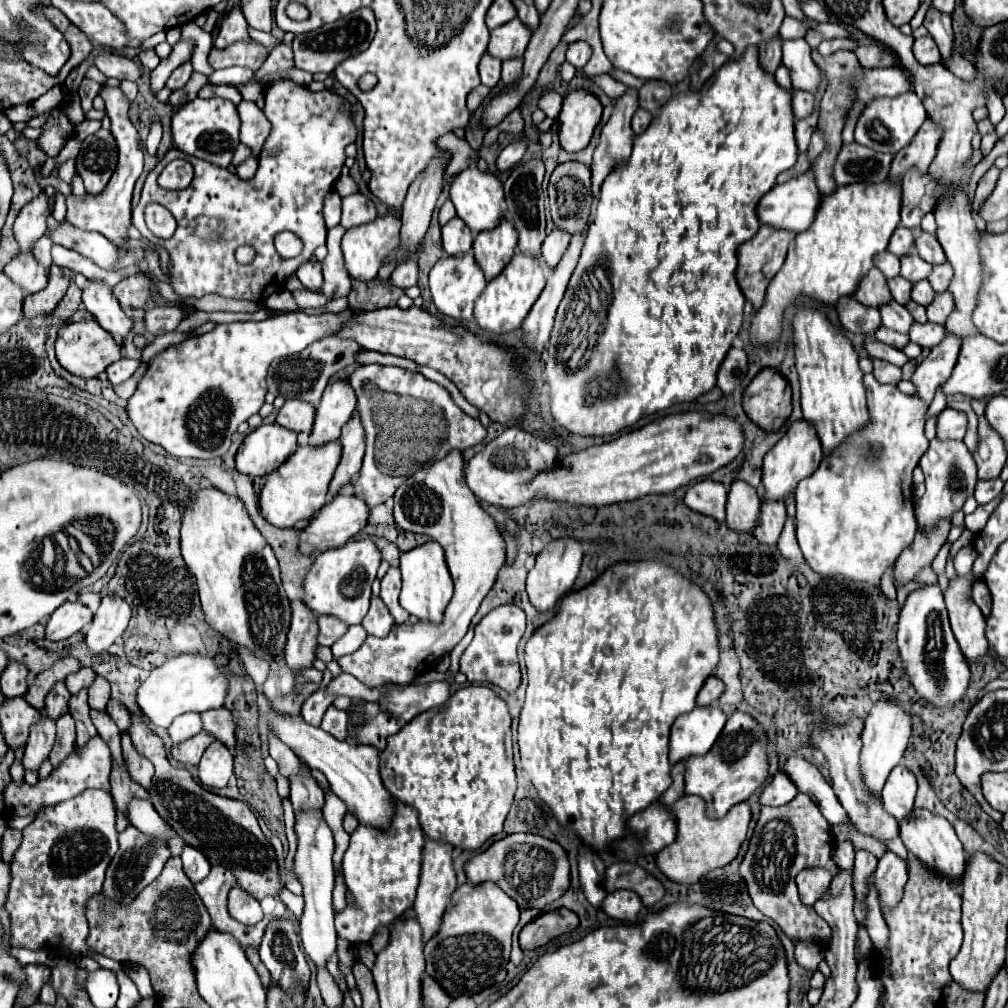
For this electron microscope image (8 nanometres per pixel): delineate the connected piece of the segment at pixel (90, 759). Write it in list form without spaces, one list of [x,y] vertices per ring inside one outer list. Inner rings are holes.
[[[99,736],[93,738],[93,742],[89,742],[83,750],[75,748],[73,754],[61,762],[61,766],[45,780],[39,780],[35,786],[29,784],[11,784],[7,788],[7,804],[13,810],[27,810],[27,814],[37,812],[43,806],[51,806],[51,804],[59,804],[67,798],[73,798],[77,794],[81,794],[87,788],[99,788],[99,790],[109,790],[109,772],[111,772],[111,754],[107,750],[107,744],[103,744],[103,740]]]

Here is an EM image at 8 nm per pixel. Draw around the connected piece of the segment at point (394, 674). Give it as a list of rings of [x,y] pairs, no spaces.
[[[451,450],[447,458],[435,460],[409,476],[393,496],[397,526],[409,532],[427,534],[443,546],[455,594],[445,610],[445,620],[439,626],[431,626],[431,622],[393,626],[387,638],[367,636],[359,650],[337,660],[343,672],[353,674],[369,688],[377,688],[387,682],[409,684],[415,676],[433,670],[437,658],[443,652],[451,652],[451,648],[467,634],[471,618],[477,614],[481,600],[495,584],[497,572],[503,566],[505,542],[491,516],[479,506],[479,500],[471,490],[467,490],[463,468],[465,462],[461,452]]]

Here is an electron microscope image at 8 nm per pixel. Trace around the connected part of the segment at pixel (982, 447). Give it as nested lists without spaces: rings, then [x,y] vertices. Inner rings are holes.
[[[985,416],[979,418],[979,442],[973,452],[973,460],[979,468],[979,480],[993,480],[1001,474],[1007,452],[1003,450],[1003,440],[987,426]]]

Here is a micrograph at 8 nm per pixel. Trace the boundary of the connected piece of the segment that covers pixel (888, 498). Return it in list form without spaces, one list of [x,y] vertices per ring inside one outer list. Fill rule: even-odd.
[[[873,374],[863,376],[867,388],[867,408],[871,426],[851,442],[851,450],[843,458],[823,458],[819,470],[795,490],[797,500],[797,540],[807,564],[821,576],[841,576],[855,588],[877,588],[889,566],[895,564],[899,554],[911,546],[915,538],[913,516],[913,480],[911,472],[925,454],[929,442],[923,434],[927,406],[917,396],[907,396],[895,386],[879,384]]]

